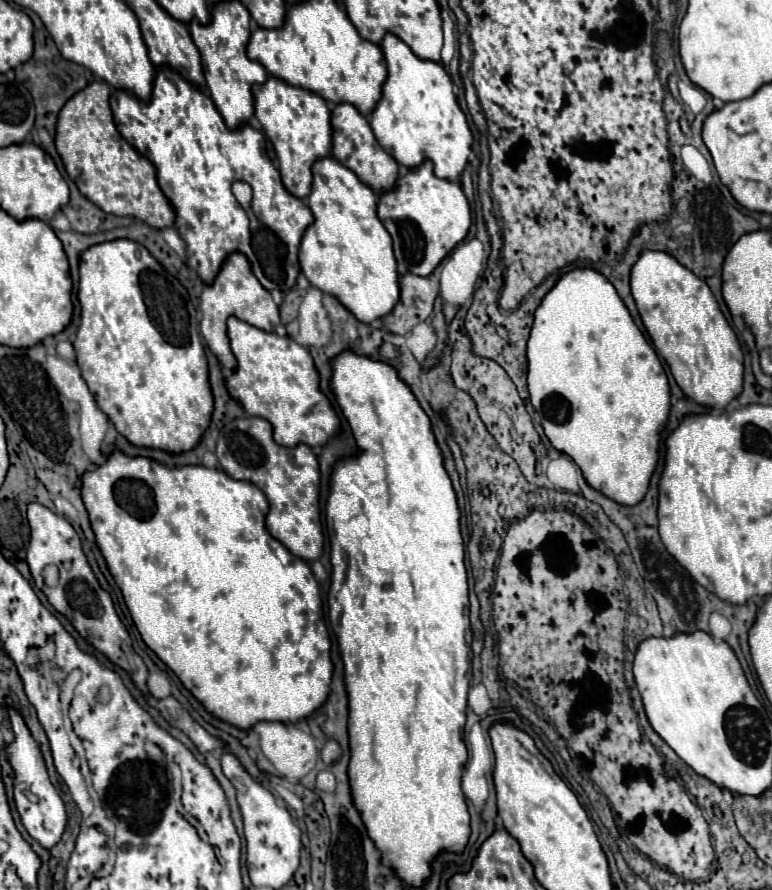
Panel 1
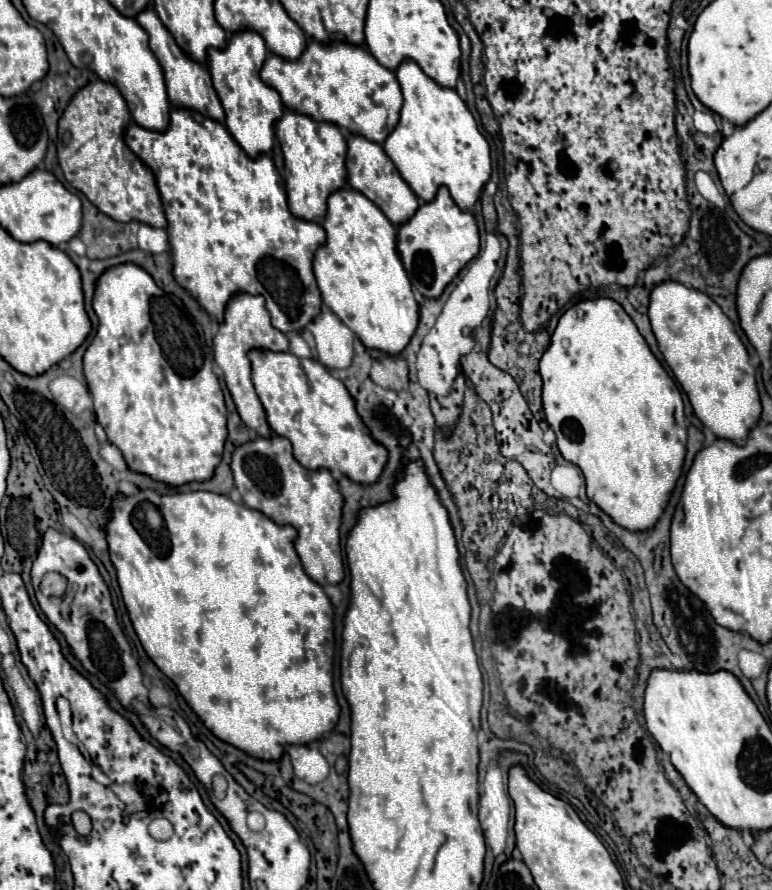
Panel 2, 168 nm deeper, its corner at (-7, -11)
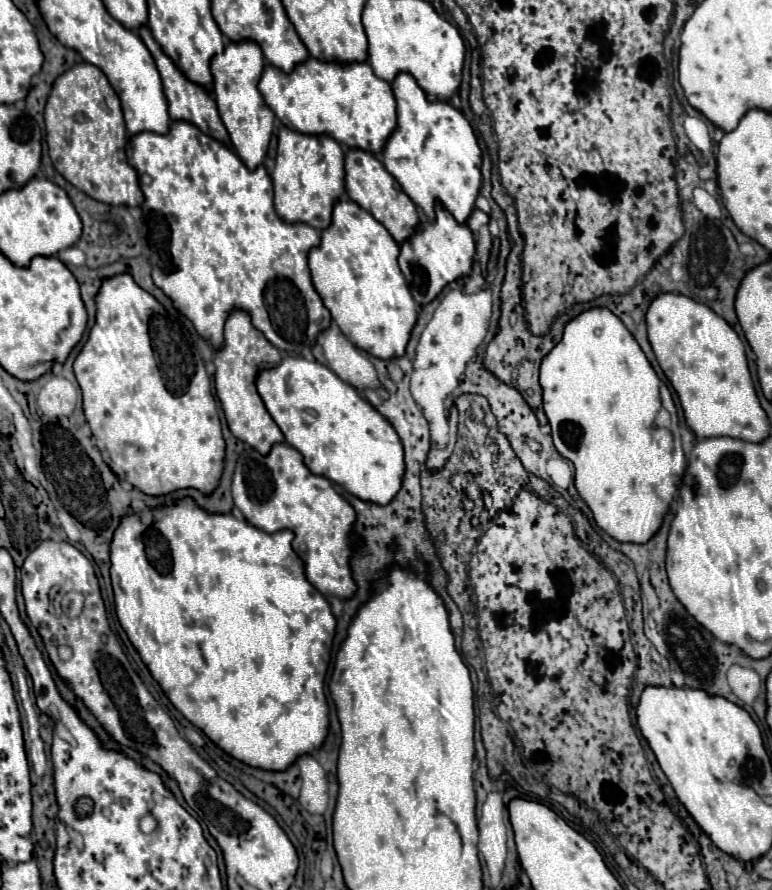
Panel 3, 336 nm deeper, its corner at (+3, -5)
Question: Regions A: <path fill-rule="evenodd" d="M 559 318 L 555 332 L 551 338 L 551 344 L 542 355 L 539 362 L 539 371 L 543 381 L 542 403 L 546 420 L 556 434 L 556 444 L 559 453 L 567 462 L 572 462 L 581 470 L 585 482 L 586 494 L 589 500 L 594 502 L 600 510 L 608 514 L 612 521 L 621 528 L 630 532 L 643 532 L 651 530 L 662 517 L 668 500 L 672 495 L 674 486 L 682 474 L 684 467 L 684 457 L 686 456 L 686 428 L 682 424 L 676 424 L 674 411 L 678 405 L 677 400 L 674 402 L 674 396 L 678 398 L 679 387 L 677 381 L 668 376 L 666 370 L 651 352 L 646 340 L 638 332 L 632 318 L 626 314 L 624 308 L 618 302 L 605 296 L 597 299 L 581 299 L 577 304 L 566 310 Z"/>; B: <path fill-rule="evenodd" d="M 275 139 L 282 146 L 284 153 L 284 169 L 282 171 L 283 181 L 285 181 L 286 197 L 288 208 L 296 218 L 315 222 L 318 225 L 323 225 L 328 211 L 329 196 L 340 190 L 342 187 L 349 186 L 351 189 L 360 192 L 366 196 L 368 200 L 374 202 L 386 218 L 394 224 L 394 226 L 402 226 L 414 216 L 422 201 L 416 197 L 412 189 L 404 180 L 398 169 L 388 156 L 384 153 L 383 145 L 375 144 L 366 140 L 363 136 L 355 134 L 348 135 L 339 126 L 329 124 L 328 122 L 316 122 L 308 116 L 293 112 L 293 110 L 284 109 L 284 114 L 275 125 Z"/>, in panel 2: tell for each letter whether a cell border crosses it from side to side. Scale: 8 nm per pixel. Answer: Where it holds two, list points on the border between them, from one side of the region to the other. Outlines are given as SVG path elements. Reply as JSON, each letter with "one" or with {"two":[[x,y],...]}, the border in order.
{"A":"one","B":{"two":[[348,136],[344,160],[347,185]]}}

